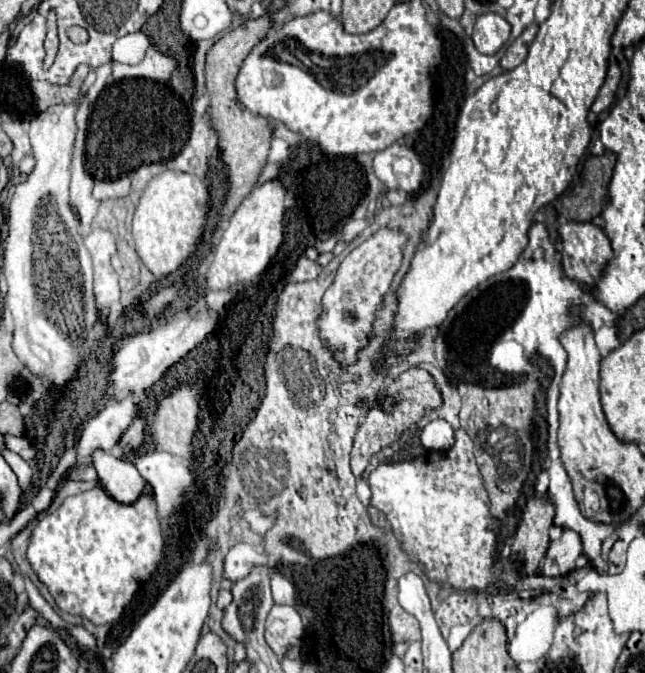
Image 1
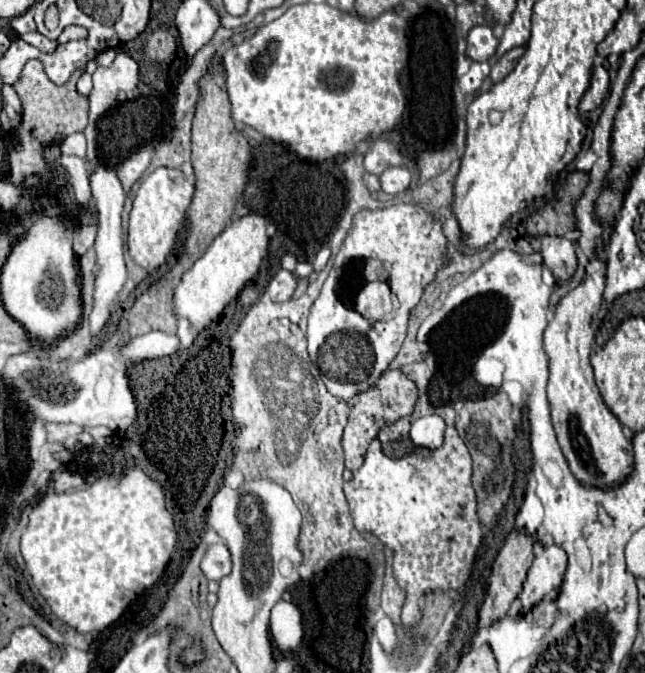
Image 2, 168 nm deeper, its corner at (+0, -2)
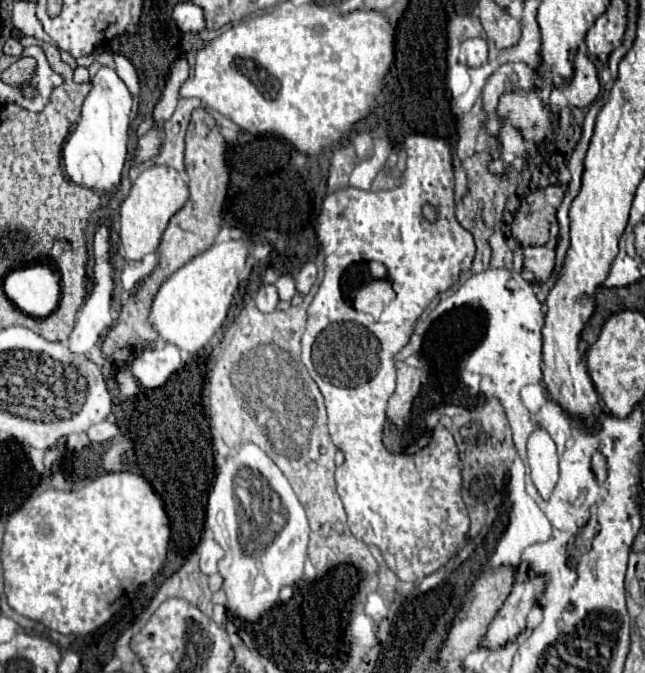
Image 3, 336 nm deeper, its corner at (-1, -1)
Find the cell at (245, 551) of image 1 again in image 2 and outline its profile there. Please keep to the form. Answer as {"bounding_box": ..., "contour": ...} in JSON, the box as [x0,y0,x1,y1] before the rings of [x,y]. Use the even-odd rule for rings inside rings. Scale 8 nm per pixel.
{"bounding_box":[200,543,232,581],"contour":[[[216,543],[216,545],[208,547],[202,557],[200,569],[208,579],[216,579],[216,581],[222,579],[224,575],[228,575],[232,569],[228,547],[224,543]]]}

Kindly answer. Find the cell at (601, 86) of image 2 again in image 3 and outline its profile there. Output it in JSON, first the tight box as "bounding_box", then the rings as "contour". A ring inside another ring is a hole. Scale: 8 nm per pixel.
{"bounding_box":[563,46,601,108],"contour":[[[581,46],[581,50],[577,50],[575,76],[563,86],[563,92],[569,100],[569,104],[573,104],[577,108],[589,106],[599,96],[599,90],[601,90],[597,70],[585,52],[587,52],[585,46]]]}

